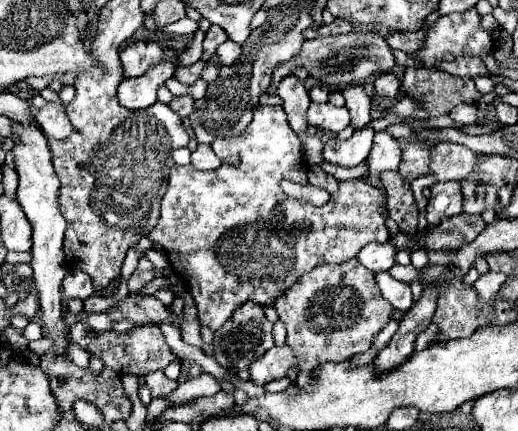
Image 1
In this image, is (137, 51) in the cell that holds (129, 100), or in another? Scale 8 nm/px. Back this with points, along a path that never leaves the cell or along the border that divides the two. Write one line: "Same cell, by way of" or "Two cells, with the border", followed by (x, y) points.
Two cells, with the border (122, 77), (137, 78), (144, 74), (144, 72), (147, 72), (152, 66), (163, 63), (168, 57)

